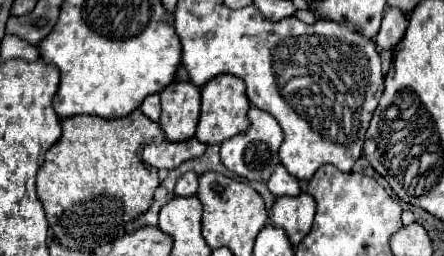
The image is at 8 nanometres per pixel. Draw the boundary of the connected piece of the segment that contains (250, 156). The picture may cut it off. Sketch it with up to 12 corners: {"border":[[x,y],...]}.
{"border":[[250,107],[248,131],[220,157],[248,181],[268,181],[280,163],[278,121]]}

